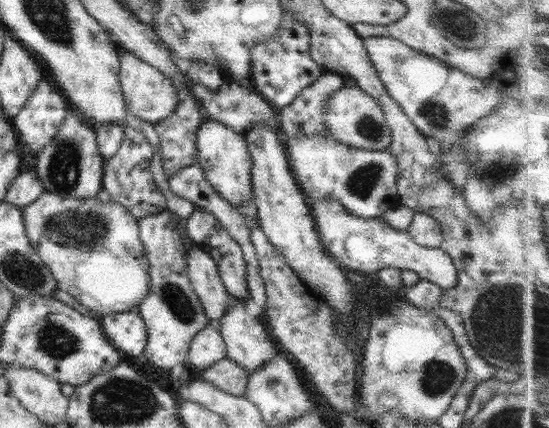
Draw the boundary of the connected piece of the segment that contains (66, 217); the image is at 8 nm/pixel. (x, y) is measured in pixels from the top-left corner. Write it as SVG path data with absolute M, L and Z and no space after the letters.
M45 191L21 209L27 238L57 281L59 290L68 292L97 317L116 312L139 313L139 305L149 292L150 266L139 236L138 220L122 204L103 202L97 196L65 199Z

